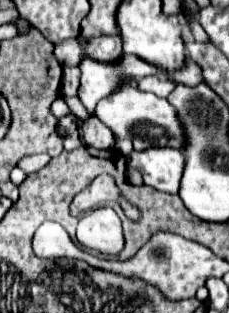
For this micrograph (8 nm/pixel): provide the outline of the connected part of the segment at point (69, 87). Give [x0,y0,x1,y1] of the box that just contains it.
[62,66,78,96]

